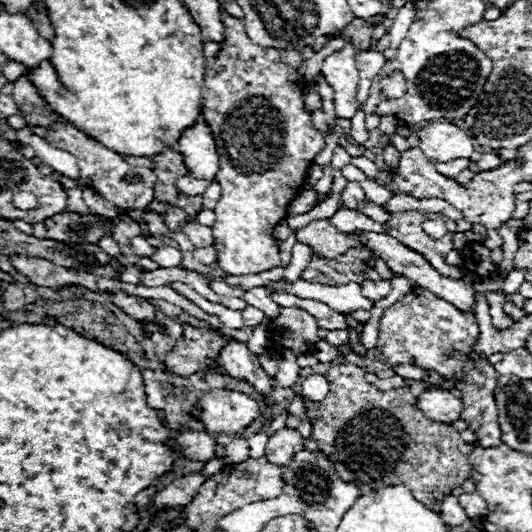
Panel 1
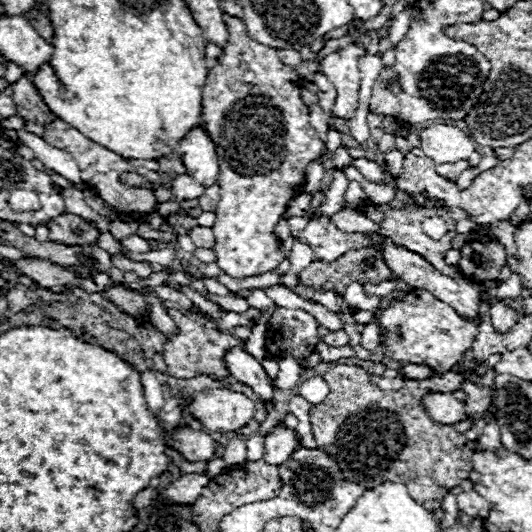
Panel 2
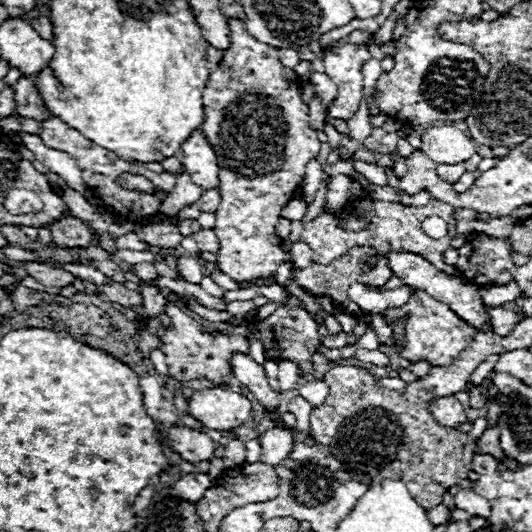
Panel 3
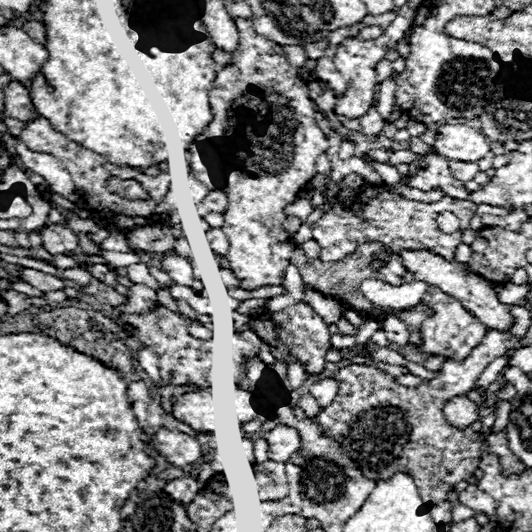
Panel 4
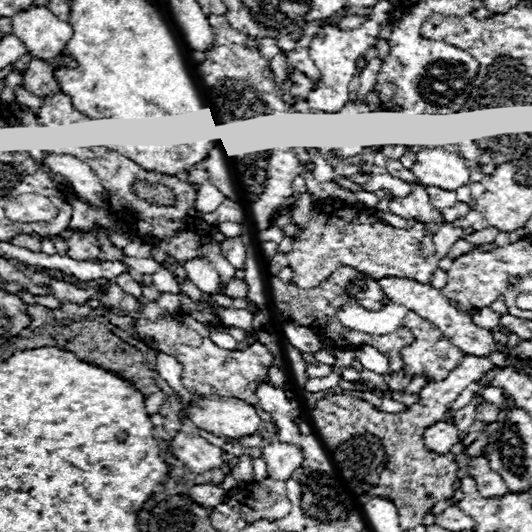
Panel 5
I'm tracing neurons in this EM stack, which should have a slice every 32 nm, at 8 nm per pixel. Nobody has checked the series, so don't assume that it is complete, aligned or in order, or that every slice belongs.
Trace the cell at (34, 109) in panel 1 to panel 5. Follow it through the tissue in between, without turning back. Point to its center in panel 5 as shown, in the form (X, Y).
(39, 78)

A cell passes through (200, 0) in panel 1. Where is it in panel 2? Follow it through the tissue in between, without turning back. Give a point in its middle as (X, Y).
(204, 8)

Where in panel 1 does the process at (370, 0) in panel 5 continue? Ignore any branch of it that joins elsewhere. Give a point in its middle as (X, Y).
(363, 6)

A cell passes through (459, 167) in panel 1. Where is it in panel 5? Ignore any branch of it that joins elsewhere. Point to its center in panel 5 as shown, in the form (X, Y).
(441, 199)

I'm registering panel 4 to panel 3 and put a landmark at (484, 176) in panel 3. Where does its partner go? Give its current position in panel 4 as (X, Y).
(497, 172)

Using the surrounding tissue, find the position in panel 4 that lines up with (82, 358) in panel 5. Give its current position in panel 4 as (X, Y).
(63, 346)

